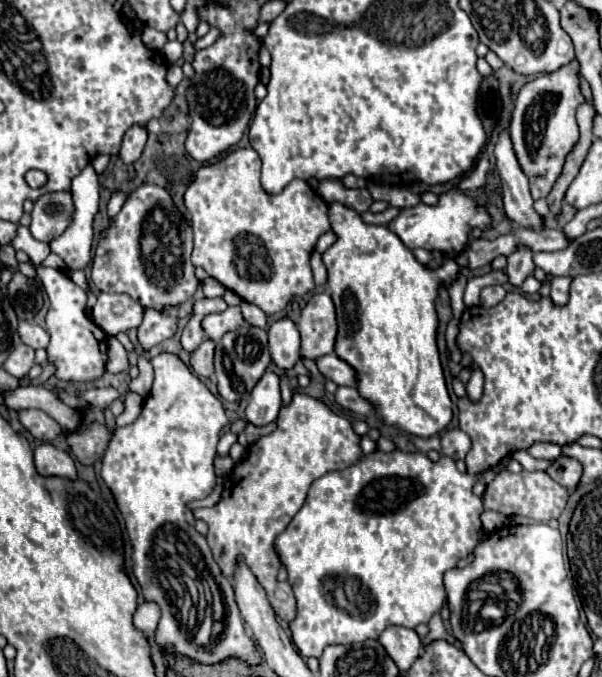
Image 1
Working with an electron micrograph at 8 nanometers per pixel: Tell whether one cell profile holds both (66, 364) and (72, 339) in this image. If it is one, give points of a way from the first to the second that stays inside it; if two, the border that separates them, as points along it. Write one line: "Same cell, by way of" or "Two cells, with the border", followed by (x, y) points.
Same cell, by way of (66, 354)

